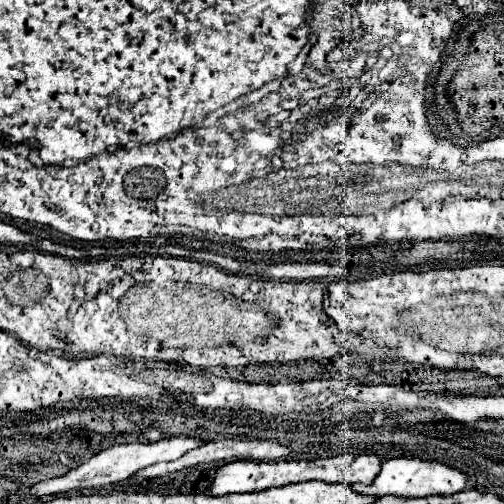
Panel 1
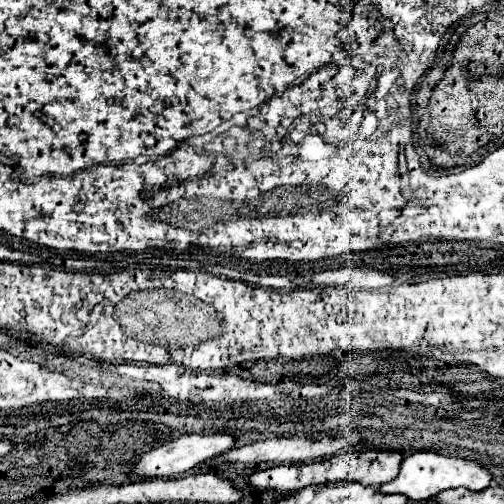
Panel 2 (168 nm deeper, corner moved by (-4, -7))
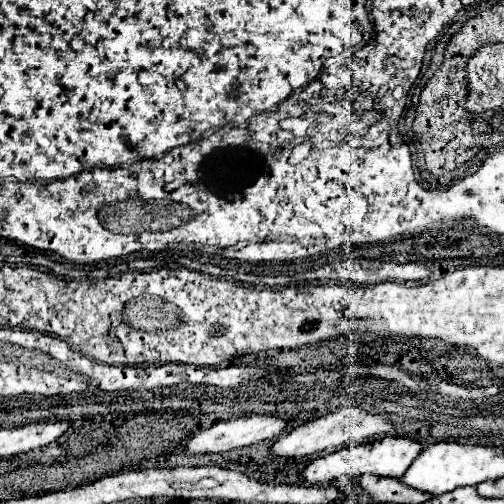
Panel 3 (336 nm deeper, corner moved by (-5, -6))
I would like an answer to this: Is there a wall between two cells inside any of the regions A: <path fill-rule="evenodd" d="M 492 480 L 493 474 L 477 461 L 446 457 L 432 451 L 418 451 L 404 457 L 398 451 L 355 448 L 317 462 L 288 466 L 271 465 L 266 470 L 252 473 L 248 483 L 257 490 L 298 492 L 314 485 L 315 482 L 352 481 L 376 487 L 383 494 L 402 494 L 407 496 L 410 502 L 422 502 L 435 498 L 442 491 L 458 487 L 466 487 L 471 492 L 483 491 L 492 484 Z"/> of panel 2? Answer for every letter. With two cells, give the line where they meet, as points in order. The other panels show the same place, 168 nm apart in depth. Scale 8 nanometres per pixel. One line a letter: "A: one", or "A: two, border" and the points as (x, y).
A: two, border (404, 457), (394, 478), (377, 487)

